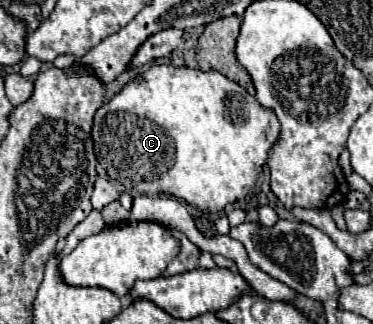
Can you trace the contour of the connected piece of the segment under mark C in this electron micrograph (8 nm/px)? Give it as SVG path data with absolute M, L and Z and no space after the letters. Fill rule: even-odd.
M152 65L148 71L144 71L136 79L128 81L108 103L104 103L96 111L92 139L94 139L94 151L96 151L98 163L108 173L108 177L118 181L120 185L124 185L124 187L130 185L136 191L146 193L146 195L148 193L166 193L166 195L172 195L176 199L186 201L188 205L200 209L202 213L216 213L216 211L222 211L228 203L244 199L252 191L252 187L258 179L258 173L262 171L262 165L268 161L268 151L270 151L272 143L278 139L278 131L280 131L280 123L278 123L278 117L274 115L274 111L262 107L248 91L244 91L236 81L230 81L222 73L190 69L190 67L174 67L174 65Z

